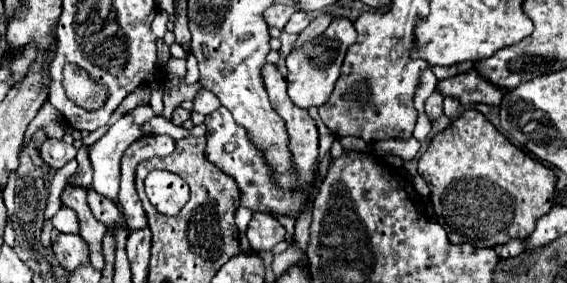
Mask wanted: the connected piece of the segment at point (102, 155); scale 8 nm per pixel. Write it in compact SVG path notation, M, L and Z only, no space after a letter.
M147 103L147 105L139 105L139 107L135 107L133 111L125 113L117 123L113 123L113 125L109 127L109 131L107 131L97 143L93 143L93 145L89 147L91 165L93 165L93 171L95 171L95 175L93 175L93 185L91 185L91 187L93 187L97 193L101 193L101 195L105 195L105 197L109 197L111 201L117 203L119 163L121 163L121 157L123 157L125 149L127 149L133 141L137 141L139 137L143 137L141 127L143 127L149 119L153 119L153 117L155 117L155 113L153 113L153 109L151 109L149 103Z

